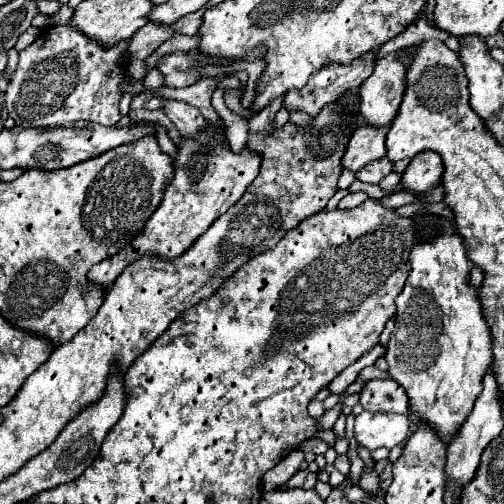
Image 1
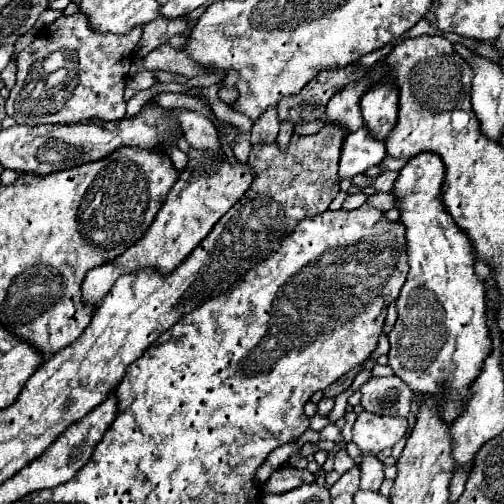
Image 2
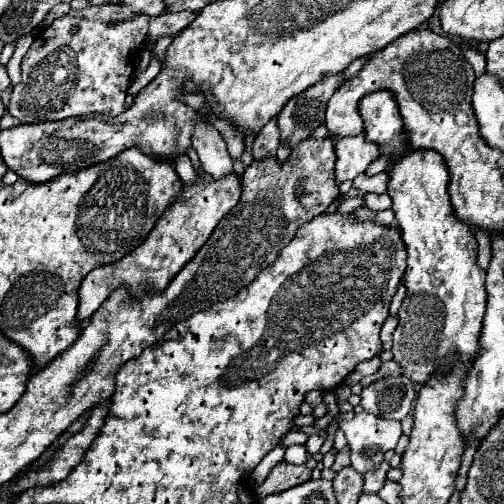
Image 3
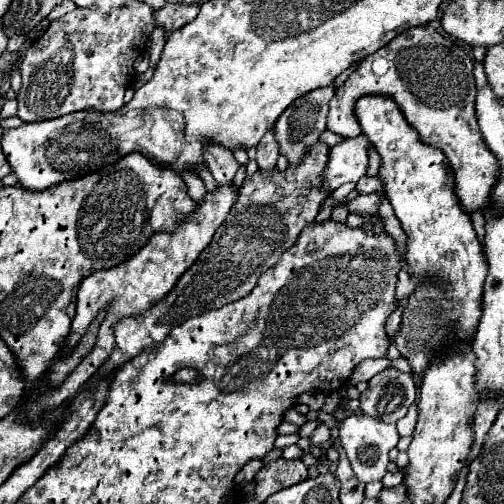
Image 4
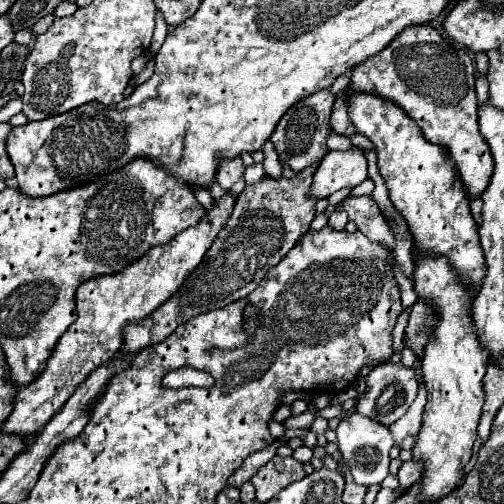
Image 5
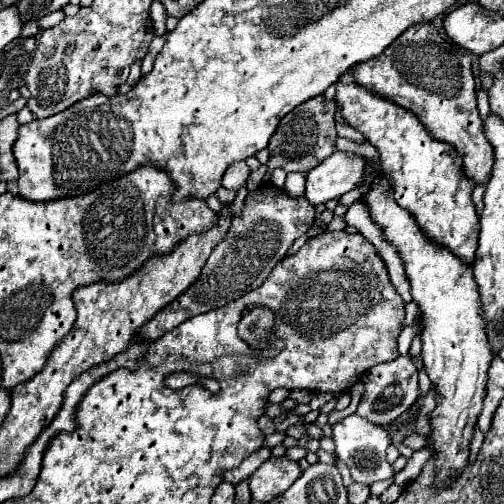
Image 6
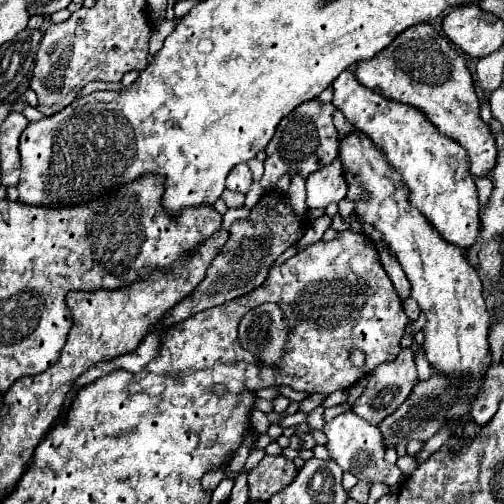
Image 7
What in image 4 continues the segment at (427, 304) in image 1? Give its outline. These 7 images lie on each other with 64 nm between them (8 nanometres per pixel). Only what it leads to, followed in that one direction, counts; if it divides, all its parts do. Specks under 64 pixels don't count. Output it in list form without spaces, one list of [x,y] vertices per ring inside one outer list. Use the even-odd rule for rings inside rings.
[[[362,96],[356,102],[356,118],[364,136],[382,156],[380,178],[384,192],[408,238],[408,272],[416,286],[422,288],[408,296],[402,324],[394,338],[400,356],[410,362],[412,374],[422,376],[454,336],[464,344],[472,344],[482,312],[482,284],[488,272],[486,258],[470,216],[456,200],[454,176],[444,152],[418,140],[416,130],[408,126],[402,110],[390,96]]]

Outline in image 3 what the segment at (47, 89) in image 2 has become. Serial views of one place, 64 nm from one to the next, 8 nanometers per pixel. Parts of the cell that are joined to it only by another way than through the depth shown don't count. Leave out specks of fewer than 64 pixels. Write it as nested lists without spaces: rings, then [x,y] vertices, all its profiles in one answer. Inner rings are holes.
[[[118,4],[88,6],[78,12],[68,12],[66,16],[54,20],[48,28],[44,28],[22,58],[22,82],[14,86],[6,112],[18,118],[22,124],[84,118],[90,114],[102,114],[108,118],[122,114],[126,110],[126,90],[130,84],[130,76],[134,74],[138,54],[146,44],[148,16],[134,16],[124,24],[108,26],[106,22],[110,20],[112,12],[116,12],[116,8]]]

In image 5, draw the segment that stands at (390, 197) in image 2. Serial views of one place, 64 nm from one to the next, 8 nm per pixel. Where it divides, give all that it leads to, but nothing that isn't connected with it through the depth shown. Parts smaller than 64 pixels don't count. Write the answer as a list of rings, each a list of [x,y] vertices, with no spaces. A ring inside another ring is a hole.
[[[350,196],[340,206],[348,212],[348,218],[356,222],[358,230],[372,242],[384,244],[388,250],[394,250],[394,236],[380,216],[380,208],[372,196]]]

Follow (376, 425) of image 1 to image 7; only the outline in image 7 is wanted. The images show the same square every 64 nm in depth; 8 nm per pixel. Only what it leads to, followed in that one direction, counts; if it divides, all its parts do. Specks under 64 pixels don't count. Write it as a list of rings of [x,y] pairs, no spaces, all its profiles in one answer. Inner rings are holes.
[[[346,412],[326,422],[324,432],[328,436],[326,448],[332,454],[332,460],[336,460],[342,466],[342,470],[352,472],[358,480],[364,480],[364,482],[384,482],[388,486],[400,484],[398,480],[402,478],[402,472],[398,470],[398,466],[384,462],[386,446],[384,446],[384,438],[378,426],[358,418],[354,412]]]

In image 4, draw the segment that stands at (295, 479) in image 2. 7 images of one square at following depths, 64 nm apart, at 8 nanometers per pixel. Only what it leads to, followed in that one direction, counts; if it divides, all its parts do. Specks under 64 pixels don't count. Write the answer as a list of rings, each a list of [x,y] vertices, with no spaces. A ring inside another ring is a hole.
[[[278,458],[264,466],[256,474],[256,490],[254,498],[258,502],[264,502],[268,496],[272,496],[278,490],[284,490],[288,486],[294,486],[302,480],[308,478],[308,468],[304,466],[302,460],[286,460]]]

